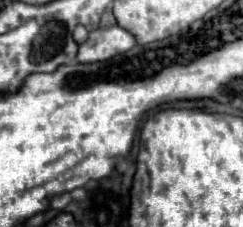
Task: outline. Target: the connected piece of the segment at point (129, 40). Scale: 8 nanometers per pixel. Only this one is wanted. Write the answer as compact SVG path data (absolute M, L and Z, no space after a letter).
M114 25L108 29L96 29L96 31L90 31L88 39L80 45L78 61L80 63L106 61L114 55L120 55L122 51L128 51L136 43L138 43L136 37L120 25Z

